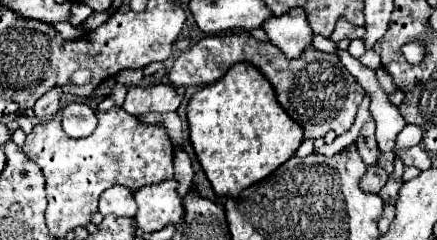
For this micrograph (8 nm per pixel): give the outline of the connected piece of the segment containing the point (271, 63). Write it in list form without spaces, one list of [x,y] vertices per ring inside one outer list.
[[[246,31],[228,35],[206,35],[188,51],[182,51],[176,57],[168,79],[174,87],[210,85],[218,81],[228,71],[228,67],[240,61],[254,65],[268,81],[272,81],[278,103],[304,129],[304,139],[318,139],[324,137],[328,131],[342,135],[352,127],[358,105],[364,99],[364,89],[346,71],[346,67],[334,53],[318,51],[312,45],[308,45],[300,57],[286,59],[278,47],[270,45],[268,41],[258,41]]]

